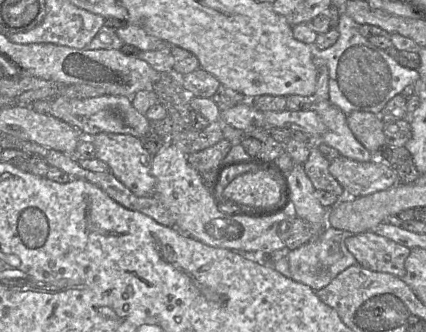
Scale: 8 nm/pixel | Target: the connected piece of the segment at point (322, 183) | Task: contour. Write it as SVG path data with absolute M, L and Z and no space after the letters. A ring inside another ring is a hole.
M314 144L307 161L303 164L303 168L316 190L324 190L339 198L344 198L344 188L329 172L329 164L330 162Z

